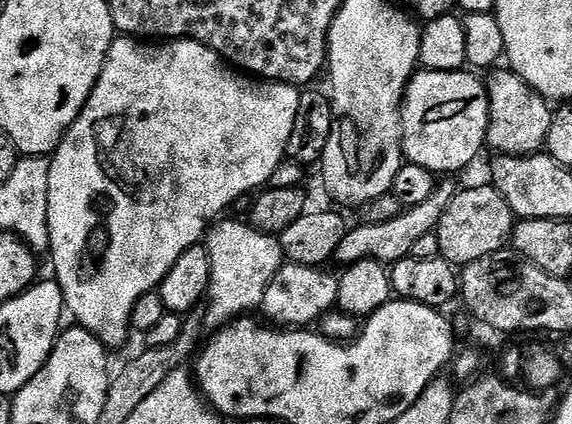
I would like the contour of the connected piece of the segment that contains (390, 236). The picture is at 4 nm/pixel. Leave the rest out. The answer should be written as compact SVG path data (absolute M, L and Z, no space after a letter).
M440 185L434 189L430 196L421 200L416 206L404 209L402 213L393 216L388 222L369 222L364 221L363 226L355 226L346 231L341 240L341 244L337 244L337 252L334 256L336 263L354 264L362 258L373 258L377 262L390 264L408 257L413 248L413 244L426 234L434 231L435 225L441 220L441 212L445 212L445 208L449 204L453 190L452 187Z

